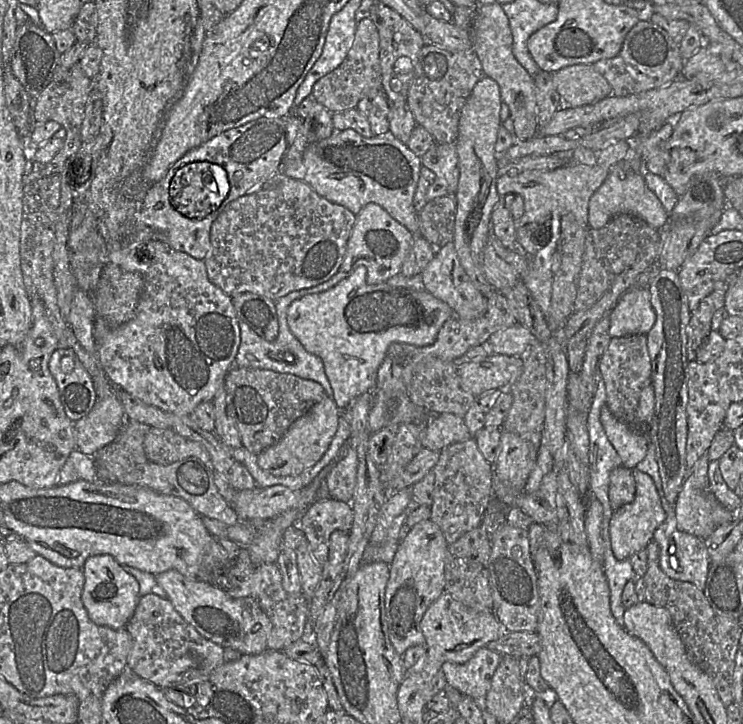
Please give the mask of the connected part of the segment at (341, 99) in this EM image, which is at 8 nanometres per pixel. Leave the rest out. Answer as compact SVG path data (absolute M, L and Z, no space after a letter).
M370 18L358 22L354 42L346 58L314 84L311 96L332 113L357 109L366 116L375 136L389 133L391 106L382 92L379 34Z

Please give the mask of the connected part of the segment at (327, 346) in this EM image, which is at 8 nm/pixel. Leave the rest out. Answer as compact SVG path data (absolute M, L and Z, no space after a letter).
M359 266L354 269L345 279L340 281L337 285L331 289L303 296L293 301L287 310L287 322L293 335L301 342L304 348L309 352L320 357L324 364L325 373L329 379L332 388L332 398L337 404L338 408L344 409L358 396L373 391L377 384L378 370L387 356L387 350L393 343L404 343L413 345L416 347L425 347L435 342L437 335L442 328L443 324L453 316L455 313L453 309L442 300L436 298L428 291L414 290L405 287L396 287L389 284L389 281L385 281L379 284L369 285L366 283L367 269L364 266Z

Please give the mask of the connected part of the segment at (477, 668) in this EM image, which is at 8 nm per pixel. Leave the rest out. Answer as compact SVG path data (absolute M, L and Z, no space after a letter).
M480 648L463 664L446 662L441 666L446 686L479 702L483 702L491 688L492 677L503 655Z

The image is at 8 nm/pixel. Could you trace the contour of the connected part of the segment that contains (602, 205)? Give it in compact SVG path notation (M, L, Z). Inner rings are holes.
M629 154L613 167L607 179L591 197L588 206L590 229L604 228L618 214L632 214L656 229L667 227L669 224L671 215L666 212L658 197L647 186L644 172L633 170L630 164L632 158L634 157Z

